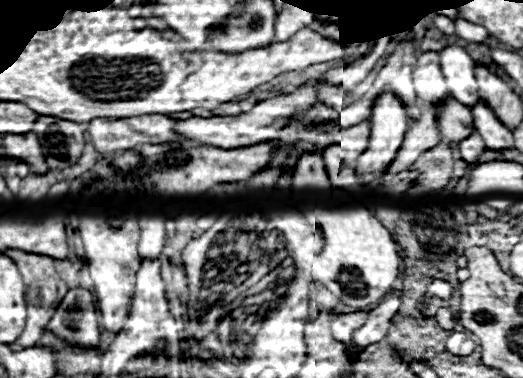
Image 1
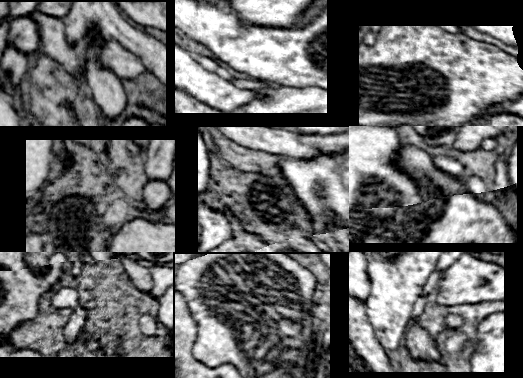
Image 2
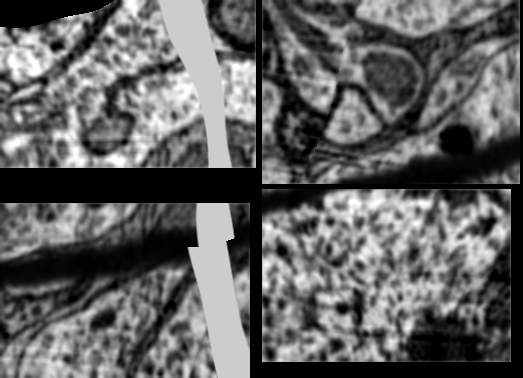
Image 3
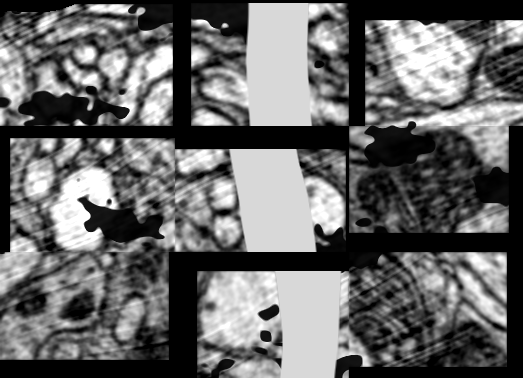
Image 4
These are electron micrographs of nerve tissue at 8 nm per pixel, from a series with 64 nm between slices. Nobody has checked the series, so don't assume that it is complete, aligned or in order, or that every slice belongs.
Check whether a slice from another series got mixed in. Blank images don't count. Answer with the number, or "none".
3

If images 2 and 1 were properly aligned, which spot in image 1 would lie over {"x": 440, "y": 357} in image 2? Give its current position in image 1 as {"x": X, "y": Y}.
{"x": 56, "y": 320}

